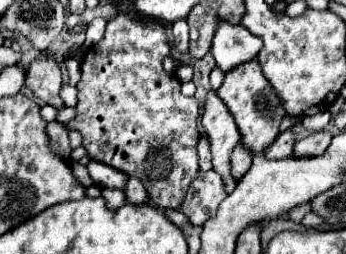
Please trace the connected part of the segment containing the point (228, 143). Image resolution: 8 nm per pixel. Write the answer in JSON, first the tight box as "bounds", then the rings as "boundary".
{"bounds":[201,91,241,193],"boundary":[[[209,91],[205,113],[201,117],[203,131],[207,133],[211,155],[213,155],[213,171],[217,171],[223,177],[223,185],[227,185],[227,193],[235,189],[237,181],[231,177],[231,165],[229,155],[231,149],[239,143],[241,135],[235,127],[235,121],[231,119],[231,113],[223,105],[223,101],[217,97],[215,91]]]}

